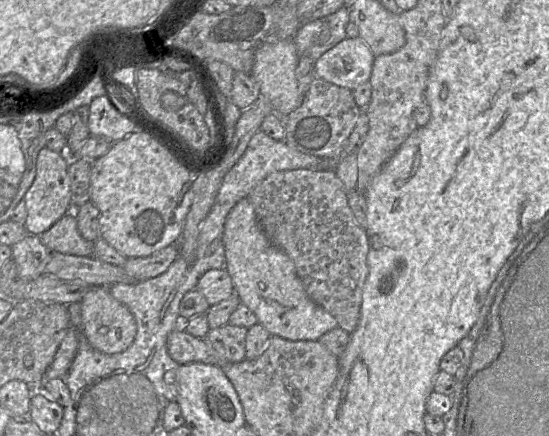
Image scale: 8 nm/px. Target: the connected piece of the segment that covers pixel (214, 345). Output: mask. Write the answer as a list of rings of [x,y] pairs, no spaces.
[[[225,324],[209,329],[204,338],[209,346],[227,362],[236,363],[245,359],[245,337],[247,329]]]

